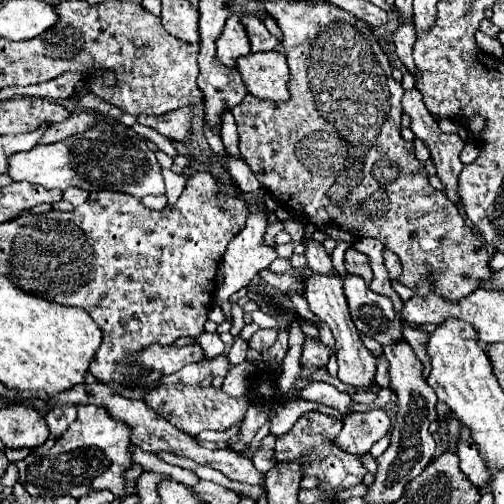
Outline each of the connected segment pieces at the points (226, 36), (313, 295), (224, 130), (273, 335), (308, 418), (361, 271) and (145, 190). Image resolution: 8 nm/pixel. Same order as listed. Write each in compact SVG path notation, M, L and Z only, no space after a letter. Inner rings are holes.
M231 14L227 18L223 32L215 40L215 46L217 46L217 50L215 50L217 60L227 68L233 68L235 60L239 56L249 54L249 40L247 40L247 32L241 24L241 14Z
M309 276L307 278L307 302L311 312L323 320L333 336L335 336L335 348L337 348L337 362L339 362L339 372L337 378L347 384L347 386L357 386L357 388L369 388L375 384L375 368L377 368L377 358L371 354L371 350L367 350L361 342L359 330L355 328L349 312L347 312L347 302L343 300L343 284L339 284L339 278L335 276Z
M229 112L223 114L223 124L221 124L221 138L223 138L223 144L225 144L225 150L229 156L233 158L241 158L241 152L237 148L237 128L235 128L235 120Z
M257 330L251 340L249 340L249 346L255 348L257 352L265 352L269 350L277 340L277 330Z
M307 412L303 416L299 416L299 420L295 422L295 426L277 438L277 446L275 446L275 458L277 462L287 462L299 456L305 456L305 474L313 474L321 480L321 488L329 494L335 488L347 488L347 486L355 486L361 484L363 474L367 472L365 466L361 464L359 456L351 456L343 450L337 450L335 444L331 444L331 436L337 436L341 430L341 420L335 420L331 416L325 416L321 412Z
M347 248L347 252L345 252L345 268L347 268L347 272L359 274L367 284L371 284L373 272L371 272L371 266L369 266L369 260L367 260L365 254L357 252L355 248Z
M85 130L83 134L71 136L67 140L35 146L27 152L13 154L9 158L9 176L15 182L41 184L45 188L57 188L65 192L69 186L97 192L113 190L143 198L147 194L165 194L165 184L161 176L161 166L155 154L149 150L147 142L141 136L129 136L125 132L97 132Z

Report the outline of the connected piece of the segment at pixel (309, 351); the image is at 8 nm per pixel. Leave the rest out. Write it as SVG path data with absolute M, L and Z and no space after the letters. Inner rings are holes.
M307 338L305 346L303 346L303 354L301 354L301 368L303 368L301 378L307 380L319 366L327 366L329 354L331 354L331 350L327 346Z

